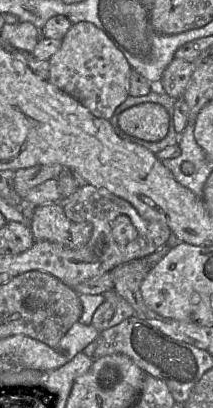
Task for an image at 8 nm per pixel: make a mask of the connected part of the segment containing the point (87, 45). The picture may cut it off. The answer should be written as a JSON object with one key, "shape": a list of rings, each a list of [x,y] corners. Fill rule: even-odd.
{"shape":[[[82,21],[72,24],[61,39],[59,50],[50,57],[49,64],[50,77],[48,81],[79,101],[98,118],[111,119],[116,108],[129,96],[131,66],[107,34],[90,22]]]}

